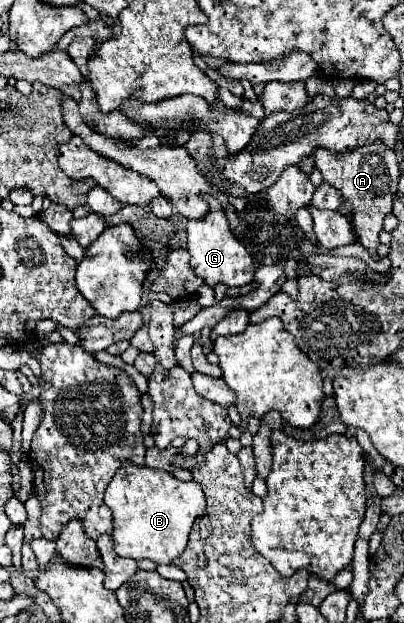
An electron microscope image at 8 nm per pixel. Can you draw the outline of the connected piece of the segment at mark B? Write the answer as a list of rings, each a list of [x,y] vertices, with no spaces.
[[[130,462],[124,464],[106,486],[104,502],[112,510],[116,554],[134,560],[148,558],[156,564],[172,564],[172,560],[184,552],[194,522],[204,516],[206,510],[204,492],[194,480],[182,482],[170,472],[148,466],[138,468]]]

